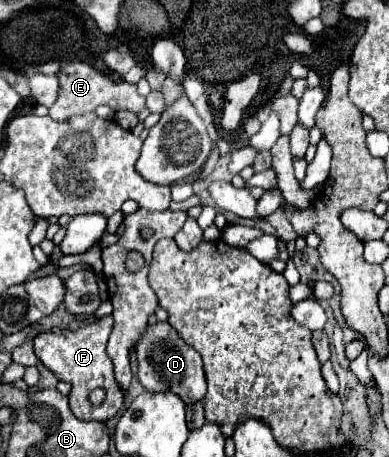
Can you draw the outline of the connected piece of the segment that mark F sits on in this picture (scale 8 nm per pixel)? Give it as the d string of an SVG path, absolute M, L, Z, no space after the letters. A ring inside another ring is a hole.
M113 315L101 317L97 321L91 321L87 325L81 325L65 335L55 335L55 333L41 333L35 337L35 355L39 361L59 379L59 381L69 381L73 385L71 389L71 411L77 419L83 421L107 421L117 415L117 411L123 407L123 391L119 383L113 377L113 363L109 355L105 353L109 333L113 329ZM95 387L103 387L107 391L107 399L95 407L89 401L89 393Z

